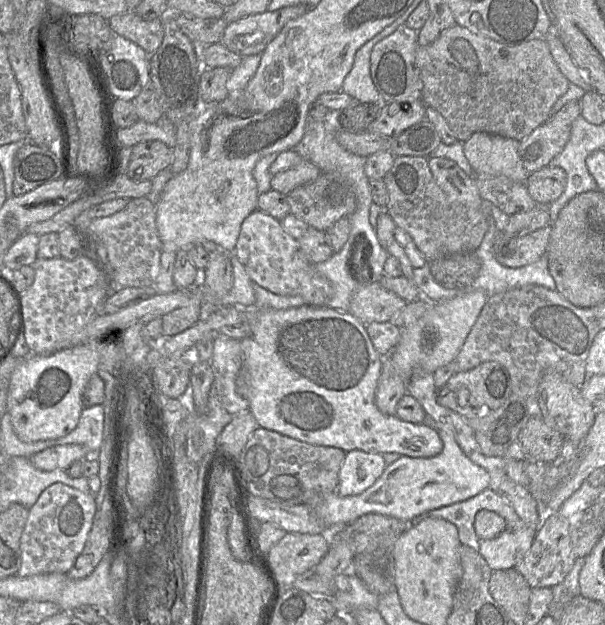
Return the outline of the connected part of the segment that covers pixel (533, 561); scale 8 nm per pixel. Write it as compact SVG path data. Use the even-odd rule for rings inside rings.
M558 513L546 514L532 546L517 564L516 570L525 578L531 588L553 588L564 581L575 560L567 522Z

